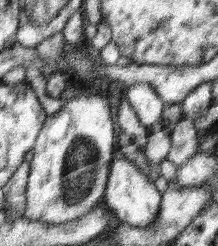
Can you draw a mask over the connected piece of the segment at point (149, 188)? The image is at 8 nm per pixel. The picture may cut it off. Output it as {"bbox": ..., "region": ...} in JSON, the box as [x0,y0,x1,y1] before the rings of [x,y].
{"bbox":[105,154,162,229],"region":[[[122,154],[114,155],[105,201],[120,221],[133,225],[135,228],[153,229],[160,219],[158,215],[160,215],[161,198],[162,195],[154,182],[151,183],[147,174],[141,173],[134,162],[124,159]]]}

